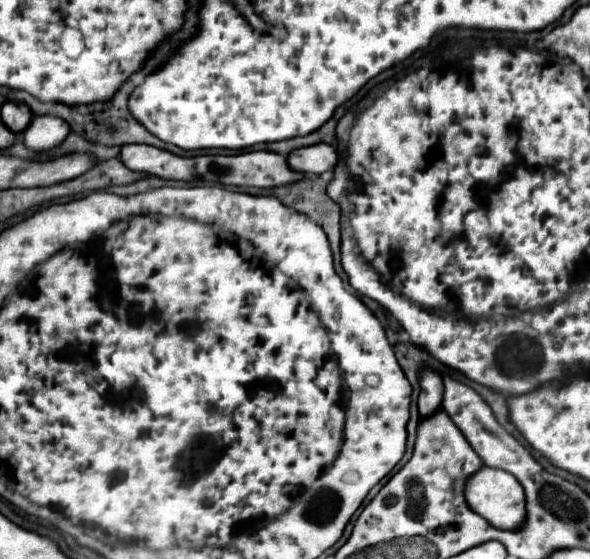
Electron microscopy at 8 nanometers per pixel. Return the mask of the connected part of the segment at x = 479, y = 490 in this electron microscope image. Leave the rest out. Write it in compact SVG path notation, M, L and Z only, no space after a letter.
M482 467L478 473L470 477L466 483L466 501L472 511L482 515L490 525L502 529L502 531L516 531L520 529L520 523L526 519L526 497L522 485L518 481L502 471L502 469L490 469Z

